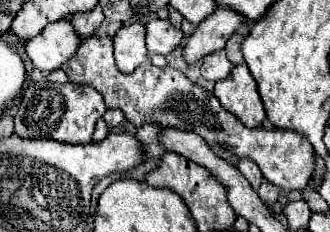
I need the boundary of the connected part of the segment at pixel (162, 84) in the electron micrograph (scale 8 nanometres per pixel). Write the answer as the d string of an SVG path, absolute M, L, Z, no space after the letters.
M108 36L86 38L76 56L64 62L62 70L74 84L88 84L98 90L106 102L106 108L120 108L128 122L140 126L144 122L160 122L164 128L192 130L200 134L206 142L222 144L230 148L238 158L246 156L258 162L264 178L284 190L302 190L314 172L314 148L308 138L296 130L266 130L248 128L234 114L230 114L214 98L212 92L198 84L192 84L182 72L166 66L158 68L154 64L142 64L132 74L122 74L114 62L114 46Z

